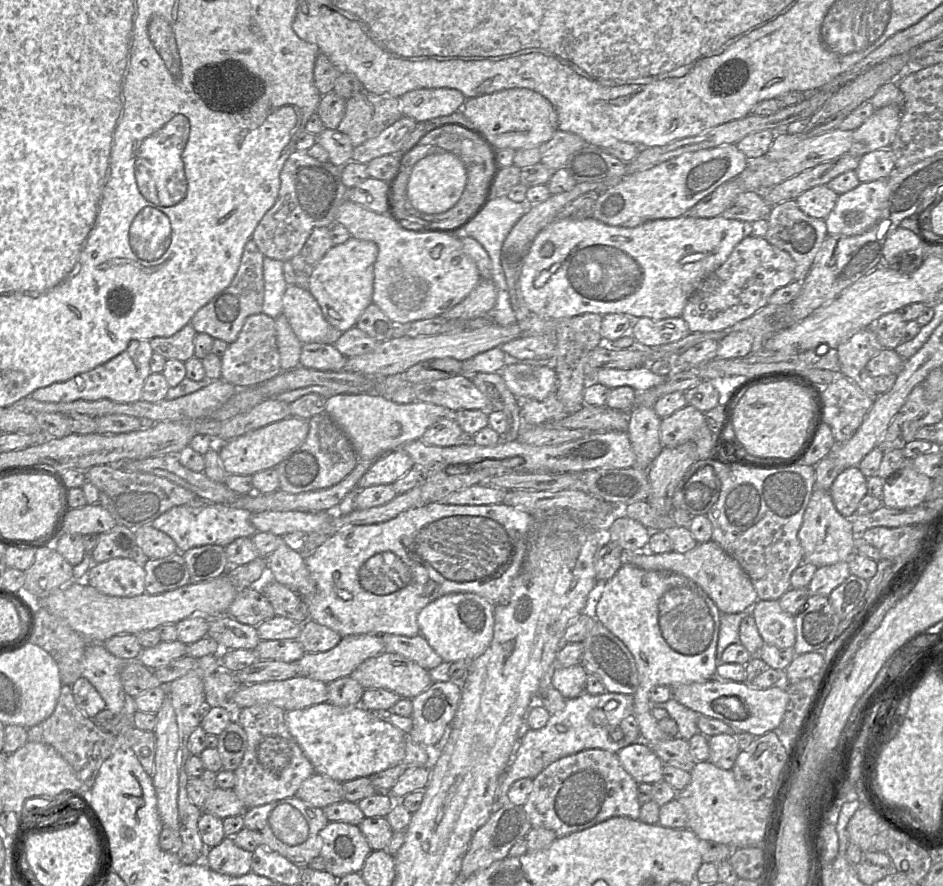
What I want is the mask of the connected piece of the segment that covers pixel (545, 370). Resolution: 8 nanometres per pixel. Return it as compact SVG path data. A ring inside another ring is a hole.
M509 364L500 371L508 389L519 400L543 401L557 391L557 375L548 366Z

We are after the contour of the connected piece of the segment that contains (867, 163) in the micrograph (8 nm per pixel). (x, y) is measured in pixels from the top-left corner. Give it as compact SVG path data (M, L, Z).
M890 148L869 152L860 157L855 170L861 183L888 179L895 170L895 155Z

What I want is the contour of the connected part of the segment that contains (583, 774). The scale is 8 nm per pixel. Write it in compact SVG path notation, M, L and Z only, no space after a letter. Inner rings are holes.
M588 749L560 758L533 779L533 788L523 809L532 825L552 830L557 838L588 829L612 817L639 819L641 804L638 800L638 783L623 768L617 753L601 749Z

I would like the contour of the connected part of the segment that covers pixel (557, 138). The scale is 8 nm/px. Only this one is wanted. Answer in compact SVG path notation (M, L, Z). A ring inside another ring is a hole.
M558 130L548 142L538 146L541 150L540 163L552 171L561 169L569 157L586 144L579 135Z

